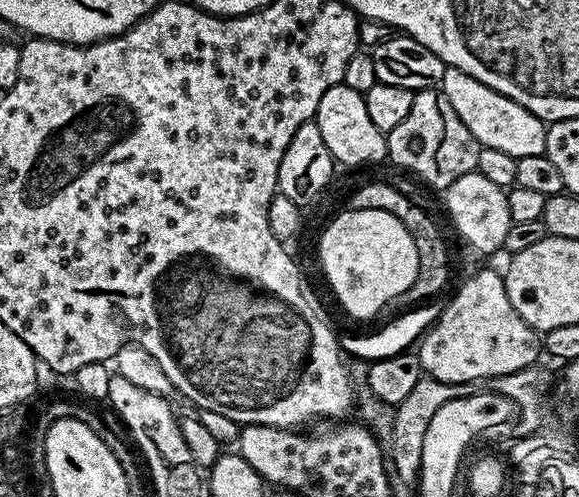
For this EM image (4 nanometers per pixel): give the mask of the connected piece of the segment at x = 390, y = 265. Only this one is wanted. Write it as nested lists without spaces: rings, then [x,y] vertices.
[[[345,208],[343,212],[325,227],[320,237],[320,265],[341,307],[350,316],[364,321],[367,317],[375,318],[383,305],[395,301],[398,295],[412,286],[418,275],[418,251],[414,247],[414,239],[410,239],[410,231],[406,231],[394,215],[381,209]]]

